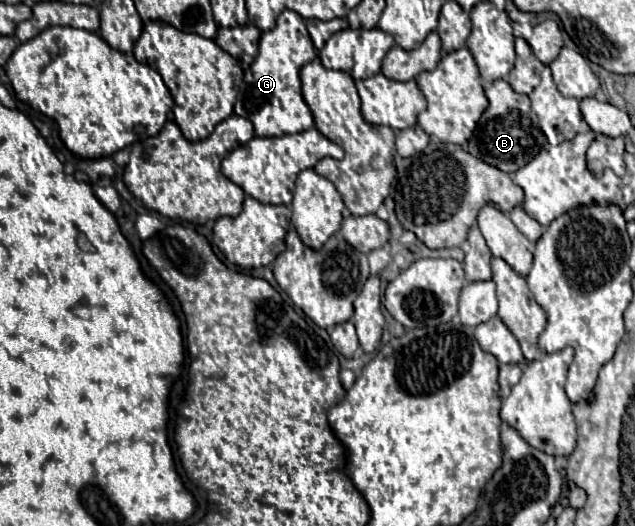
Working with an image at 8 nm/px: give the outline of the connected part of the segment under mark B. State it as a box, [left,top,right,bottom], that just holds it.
[469,79,547,173]

